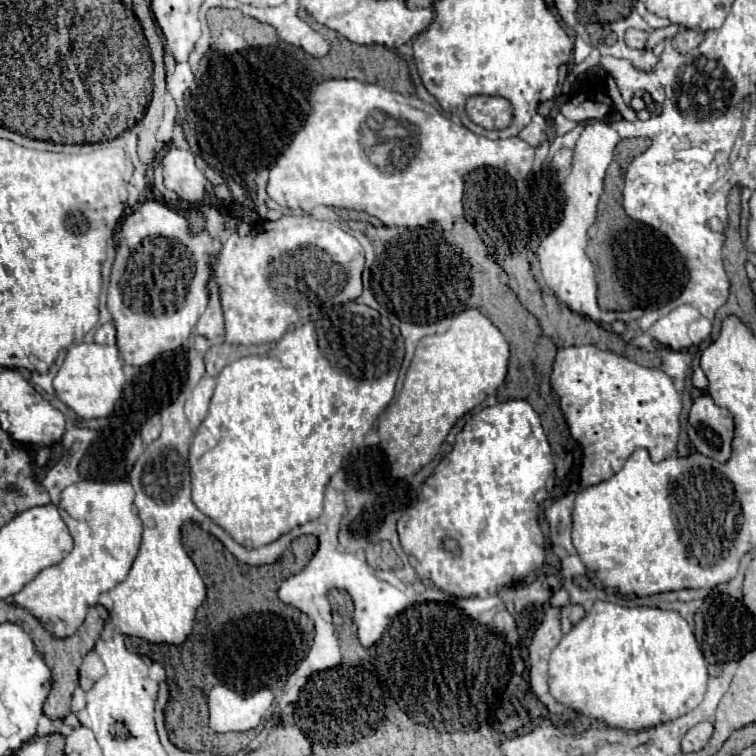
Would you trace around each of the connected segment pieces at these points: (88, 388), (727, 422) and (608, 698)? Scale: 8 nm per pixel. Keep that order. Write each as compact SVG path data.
M74 344L62 368L58 370L54 378L54 390L60 402L64 402L70 410L76 412L78 418L82 420L92 420L100 416L108 416L114 410L114 404L122 396L124 384L124 370L122 370L122 360L118 354L116 346L102 346L102 344Z
M706 392L694 398L686 426L694 450L718 462L726 462L732 452L732 430L734 418L728 410L716 406Z
M596 602L592 606L592 610L560 640L560 644L554 648L554 652L550 654L550 678L548 678L548 686L550 686L550 694L564 706L572 708L576 714L586 716L592 722L600 722L608 728L616 728L616 730L630 730L630 732L638 732L638 730L646 730L646 728L654 728L662 722L670 722L676 720L680 716L684 716L686 712L694 710L704 694L706 694L706 680L708 680L708 670L706 670L706 660L702 656L702 650L694 638L692 628L688 626L688 622L672 610L660 610L660 608L648 608L648 606L636 606L636 608L624 608L624 606L616 606L612 602Z

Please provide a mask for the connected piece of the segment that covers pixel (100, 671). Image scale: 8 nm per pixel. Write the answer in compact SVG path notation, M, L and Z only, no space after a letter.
M90 650L84 656L82 666L80 666L80 686L84 690L88 690L102 676L104 676L104 662L102 662L102 658L94 650Z

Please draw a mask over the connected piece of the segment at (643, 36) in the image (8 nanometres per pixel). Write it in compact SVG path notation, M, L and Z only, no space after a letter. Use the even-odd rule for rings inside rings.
M628 30L626 32L626 42L632 48L644 48L648 40L648 32L640 32L640 30Z

